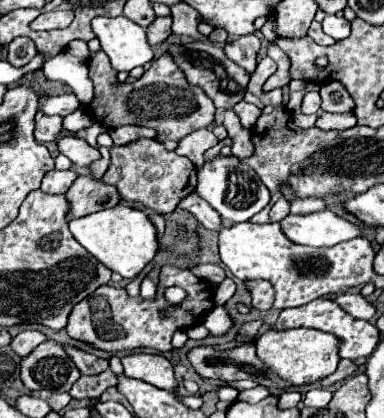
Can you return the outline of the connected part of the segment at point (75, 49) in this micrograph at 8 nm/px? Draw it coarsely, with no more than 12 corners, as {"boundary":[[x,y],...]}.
{"boundary":[[73,40],[67,51],[83,59],[90,56],[88,45],[82,40]]}

